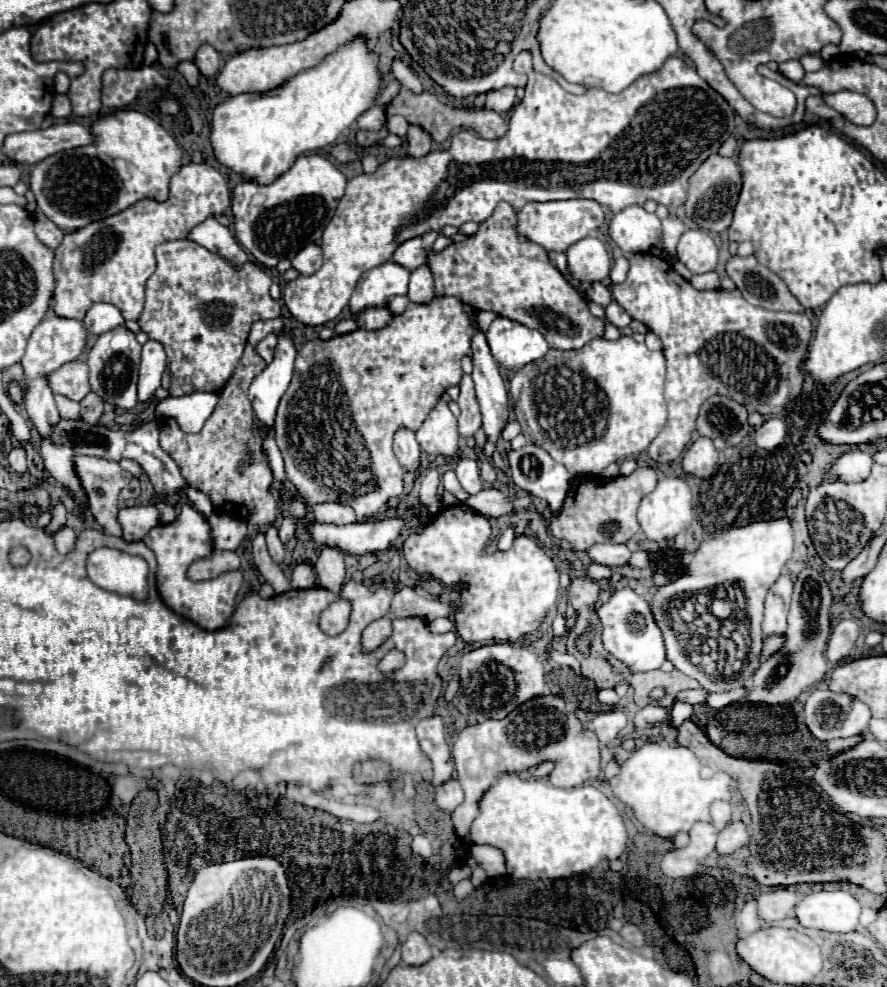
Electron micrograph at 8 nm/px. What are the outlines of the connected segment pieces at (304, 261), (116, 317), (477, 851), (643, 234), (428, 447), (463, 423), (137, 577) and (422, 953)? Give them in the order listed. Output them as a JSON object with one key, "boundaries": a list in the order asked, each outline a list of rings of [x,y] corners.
{"boundaries":[[[[311,243],[309,247],[301,249],[295,257],[293,257],[293,267],[301,273],[301,275],[313,275],[321,263],[323,263],[323,253],[321,253],[321,247]]],[[[95,303],[87,311],[83,323],[91,335],[101,335],[105,331],[111,331],[111,329],[123,325],[125,319],[123,319],[121,311],[117,307],[113,307],[111,303]]],[[[473,845],[469,855],[469,865],[481,865],[489,877],[501,877],[507,873],[503,851],[489,845]]],[[[633,205],[611,219],[609,235],[625,253],[647,253],[661,241],[661,219],[655,213],[647,213],[643,207]]],[[[443,399],[419,427],[417,441],[421,449],[431,455],[449,455],[449,457],[455,455],[459,447],[457,419]]],[[[465,373],[461,377],[459,389],[461,389],[459,399],[457,399],[457,405],[461,409],[461,415],[459,415],[459,433],[463,437],[471,437],[481,427],[481,411],[479,411],[477,399],[475,399],[475,389],[473,389],[471,375]]],[[[99,548],[93,551],[87,561],[87,575],[95,585],[121,595],[131,595],[139,601],[145,601],[148,595],[148,571],[148,564],[143,558],[111,548]]],[[[409,933],[407,941],[401,945],[405,965],[423,965],[433,957],[433,949],[421,933]]]]}

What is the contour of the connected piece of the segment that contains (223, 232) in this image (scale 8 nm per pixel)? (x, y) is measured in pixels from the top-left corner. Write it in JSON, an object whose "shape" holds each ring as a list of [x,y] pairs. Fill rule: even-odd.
{"shape":[[[209,217],[209,219],[205,219],[205,223],[199,223],[197,227],[193,227],[193,231],[189,233],[187,239],[203,245],[209,251],[219,253],[233,267],[239,267],[245,261],[249,261],[249,255],[237,243],[233,233],[225,225],[221,225],[215,217]]]}

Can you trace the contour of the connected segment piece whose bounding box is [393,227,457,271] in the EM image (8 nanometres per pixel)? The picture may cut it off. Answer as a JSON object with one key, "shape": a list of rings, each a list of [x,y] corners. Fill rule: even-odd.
{"shape":[[[443,227],[441,231],[431,231],[429,235],[419,235],[417,239],[407,239],[393,253],[393,261],[399,263],[399,265],[403,265],[403,267],[407,267],[409,271],[413,271],[419,265],[423,265],[423,261],[427,259],[427,251],[431,249],[431,243],[439,235],[453,235],[453,233],[457,233],[455,227]]]}

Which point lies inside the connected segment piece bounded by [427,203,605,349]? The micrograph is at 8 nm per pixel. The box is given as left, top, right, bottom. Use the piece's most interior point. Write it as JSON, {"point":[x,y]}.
{"point":[498,271]}

